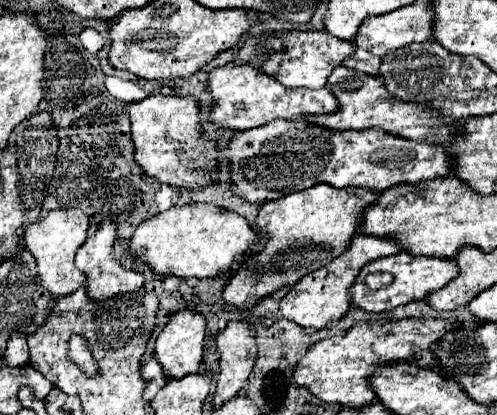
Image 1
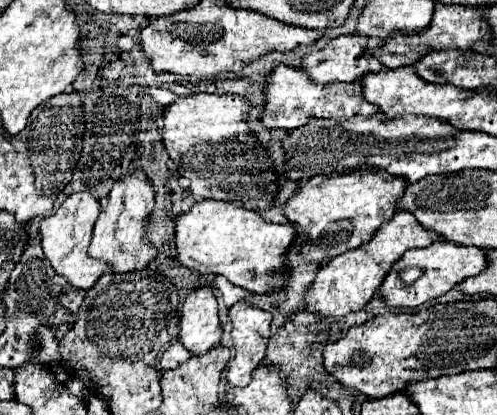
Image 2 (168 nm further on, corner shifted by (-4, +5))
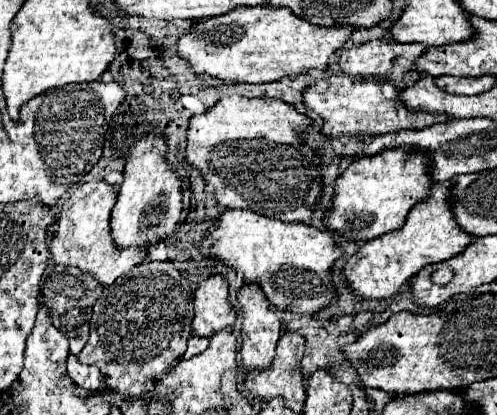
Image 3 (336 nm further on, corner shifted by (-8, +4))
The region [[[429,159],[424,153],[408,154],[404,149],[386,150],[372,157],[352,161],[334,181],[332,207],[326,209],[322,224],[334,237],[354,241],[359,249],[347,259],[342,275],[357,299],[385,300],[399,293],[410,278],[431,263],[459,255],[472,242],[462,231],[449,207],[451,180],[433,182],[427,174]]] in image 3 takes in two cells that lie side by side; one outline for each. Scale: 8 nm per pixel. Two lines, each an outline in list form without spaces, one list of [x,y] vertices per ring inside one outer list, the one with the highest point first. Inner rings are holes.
[[[404,149],[352,161],[334,181],[332,207],[326,209],[322,224],[334,237],[354,241],[358,246],[400,229],[410,209],[431,191],[433,180],[427,174],[428,167],[427,155],[408,154]]]
[[[451,180],[432,182],[427,198],[415,203],[400,229],[362,244],[347,259],[342,275],[355,298],[389,299],[399,293],[402,286],[408,285],[410,278],[424,266],[459,255],[472,242],[471,236],[462,231],[454,221],[449,207],[449,188]]]

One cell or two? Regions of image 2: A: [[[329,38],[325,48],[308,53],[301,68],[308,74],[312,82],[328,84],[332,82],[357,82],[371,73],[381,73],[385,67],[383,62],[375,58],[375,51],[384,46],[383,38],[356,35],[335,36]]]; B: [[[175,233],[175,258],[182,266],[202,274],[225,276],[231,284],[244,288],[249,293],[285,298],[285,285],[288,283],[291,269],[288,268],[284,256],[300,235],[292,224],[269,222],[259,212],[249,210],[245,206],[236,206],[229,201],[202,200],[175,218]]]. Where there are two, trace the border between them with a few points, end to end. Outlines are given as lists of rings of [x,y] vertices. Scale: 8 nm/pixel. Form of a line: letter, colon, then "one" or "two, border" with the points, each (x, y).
A: one
B: one

